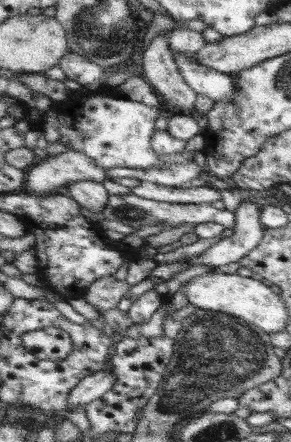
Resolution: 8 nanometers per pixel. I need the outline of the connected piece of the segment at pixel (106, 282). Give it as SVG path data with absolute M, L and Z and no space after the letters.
M105 276L96 280L87 288L84 298L99 311L114 310L120 300L124 300L126 292L130 292L130 284L118 280L115 276Z

